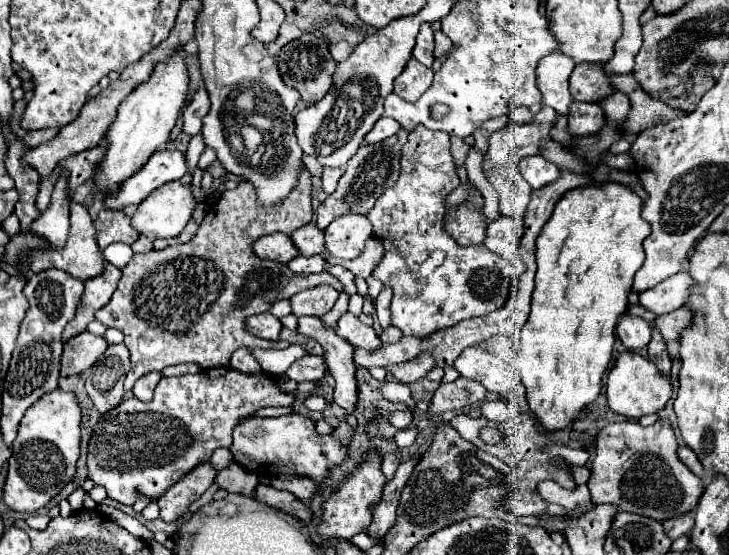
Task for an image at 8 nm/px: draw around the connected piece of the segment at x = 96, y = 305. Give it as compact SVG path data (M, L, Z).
M106 263L104 271L100 275L84 281L86 289L82 295L82 303L78 307L76 317L70 321L70 325L66 325L66 329L62 333L64 341L86 331L86 325L94 319L94 313L110 301L112 293L116 291L118 281L120 281L120 269L114 267L112 263Z

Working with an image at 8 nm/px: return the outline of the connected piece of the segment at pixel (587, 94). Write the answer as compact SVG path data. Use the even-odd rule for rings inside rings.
M580 63L576 71L570 75L570 93L574 101L598 101L598 97L606 97L612 85L604 73L604 63Z

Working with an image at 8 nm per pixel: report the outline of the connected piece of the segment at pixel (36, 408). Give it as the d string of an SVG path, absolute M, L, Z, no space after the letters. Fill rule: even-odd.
M62 389L44 393L44 397L24 413L18 437L12 445L8 479L4 485L4 501L10 509L32 513L54 499L72 479L76 461L80 459L80 423L82 409L76 395Z

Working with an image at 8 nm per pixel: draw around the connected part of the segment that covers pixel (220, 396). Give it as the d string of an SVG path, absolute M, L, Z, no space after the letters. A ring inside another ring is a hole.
M216 367L204 369L196 375L164 377L158 383L154 399L150 403L130 397L122 401L118 409L112 409L98 421L88 445L88 477L96 485L102 485L108 491L108 497L118 503L134 505L138 497L156 501L196 465L206 463L218 447L230 447L232 429L240 419L256 413L262 407L288 407L292 403L294 395L282 393L278 389L278 377L268 373L246 375L234 371L232 367Z

